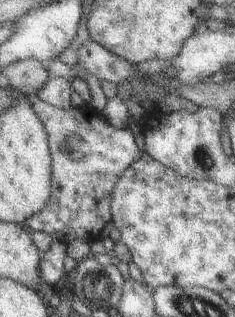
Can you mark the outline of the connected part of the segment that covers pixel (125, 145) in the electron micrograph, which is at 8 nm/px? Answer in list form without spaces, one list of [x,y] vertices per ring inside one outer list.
[[[35,99],[34,105],[51,139],[55,190],[47,208],[25,226],[47,232],[54,240],[70,243],[82,239],[93,243],[101,239],[104,228],[114,218],[113,193],[120,177],[146,154],[146,146],[145,150],[140,148],[132,128],[114,126],[94,106],[63,110],[39,99]]]

